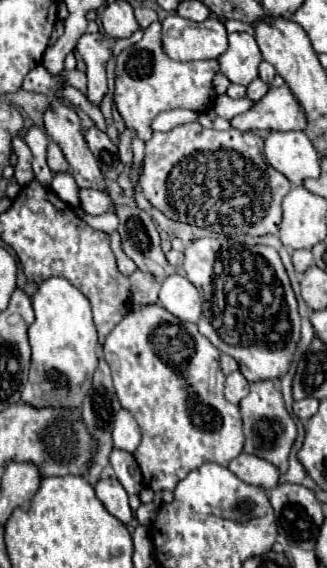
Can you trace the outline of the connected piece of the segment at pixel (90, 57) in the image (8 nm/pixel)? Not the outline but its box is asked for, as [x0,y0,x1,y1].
[76,33,110,105]

